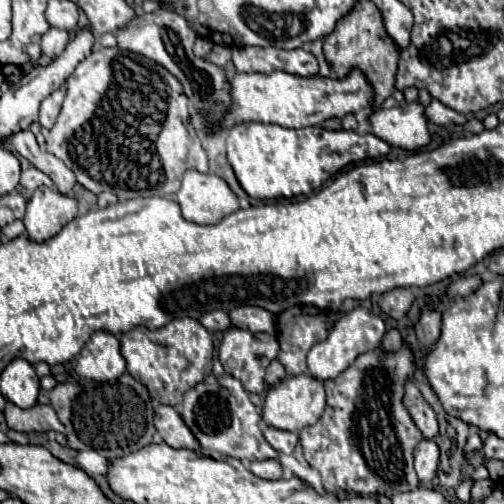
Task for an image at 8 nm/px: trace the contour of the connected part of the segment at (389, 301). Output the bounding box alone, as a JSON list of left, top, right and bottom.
[379,288,415,320]

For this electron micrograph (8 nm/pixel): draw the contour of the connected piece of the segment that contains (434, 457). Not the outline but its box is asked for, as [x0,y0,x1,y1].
[415,440,439,484]

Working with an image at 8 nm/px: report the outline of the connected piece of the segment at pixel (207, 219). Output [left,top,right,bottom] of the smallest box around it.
[177,170,239,226]

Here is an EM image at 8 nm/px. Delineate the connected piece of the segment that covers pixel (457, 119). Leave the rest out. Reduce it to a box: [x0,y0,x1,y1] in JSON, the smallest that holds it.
[427,100,469,126]

